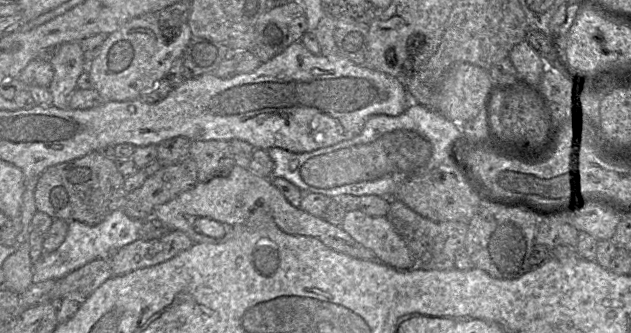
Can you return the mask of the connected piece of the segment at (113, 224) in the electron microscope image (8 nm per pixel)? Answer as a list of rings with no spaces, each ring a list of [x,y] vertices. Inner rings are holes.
[[[123,209],[115,210],[94,226],[79,221],[69,221],[67,235],[59,248],[51,253],[43,253],[35,262],[33,283],[49,279],[59,280],[98,258],[109,260],[113,253],[140,239],[140,230],[144,221],[128,217]]]

